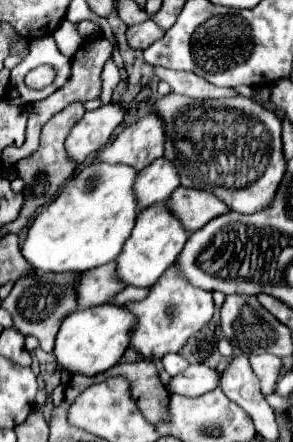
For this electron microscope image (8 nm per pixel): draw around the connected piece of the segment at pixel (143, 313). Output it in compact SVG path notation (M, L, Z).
M172 264L172 268L168 268L168 272L164 272L164 276L160 276L160 280L150 288L144 300L126 302L124 308L128 308L138 320L130 336L130 348L140 352L144 358L150 358L152 354L162 358L168 352L178 352L190 336L208 324L214 314L214 300L212 292L192 286L180 274L178 266Z

